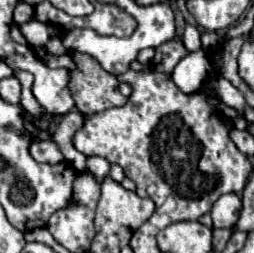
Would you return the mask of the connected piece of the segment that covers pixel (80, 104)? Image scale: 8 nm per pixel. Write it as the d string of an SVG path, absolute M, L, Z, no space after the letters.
M70 53L70 57L76 69L70 71L68 89L80 113L94 115L126 103L126 97L118 91L118 79L112 73L104 73L104 69L100 69L92 57L84 57L84 53Z

